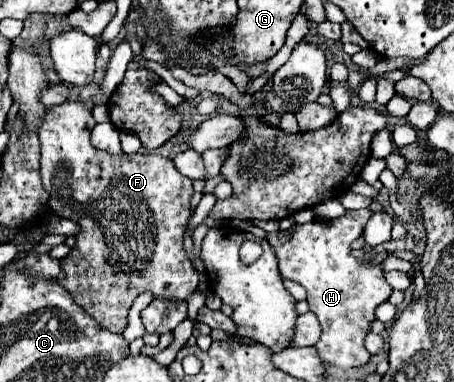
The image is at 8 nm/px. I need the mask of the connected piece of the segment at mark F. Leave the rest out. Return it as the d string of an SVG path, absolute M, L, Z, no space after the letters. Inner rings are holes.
M67 101L51 107L47 123L43 123L43 131L39 131L41 179L51 195L49 207L59 217L73 219L81 229L75 235L75 247L61 259L63 277L59 277L57 283L73 295L75 303L89 313L101 329L123 333L127 327L127 313L141 293L149 291L157 299L187 301L197 291L197 273L183 251L183 233L191 217L193 185L191 179L175 169L171 159L157 153L111 155L95 149L89 141L91 127L95 127L91 111L79 101Z

